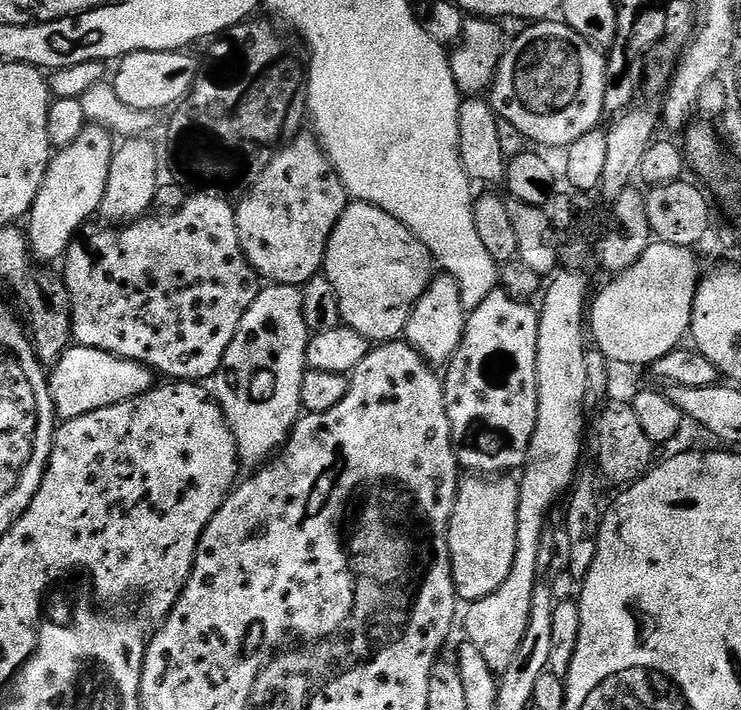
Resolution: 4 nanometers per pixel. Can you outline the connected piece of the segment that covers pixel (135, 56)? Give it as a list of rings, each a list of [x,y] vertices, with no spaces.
[[[177,50],[170,51],[136,51],[131,52],[120,58],[115,65],[116,72],[112,78],[112,85],[118,99],[121,100],[124,106],[134,110],[146,110],[147,112],[162,112],[162,109],[171,109],[176,104],[185,99],[192,89],[192,84],[196,80],[196,75],[199,72],[199,59],[197,60],[188,56],[189,53]]]

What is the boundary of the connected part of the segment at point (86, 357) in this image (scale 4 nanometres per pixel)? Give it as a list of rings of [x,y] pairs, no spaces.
[[[85,344],[69,346],[58,358],[56,364],[51,365],[48,376],[48,389],[56,407],[57,417],[61,421],[82,418],[82,414],[90,414],[94,410],[106,410],[106,406],[118,406],[122,402],[130,402],[142,394],[146,394],[154,386],[154,373],[145,364],[127,360],[121,356],[110,354],[106,350],[88,348]]]

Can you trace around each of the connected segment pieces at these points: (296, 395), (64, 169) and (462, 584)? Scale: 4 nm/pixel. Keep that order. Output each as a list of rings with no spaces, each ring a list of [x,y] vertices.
[[[269,283],[261,287],[258,298],[250,302],[250,310],[242,314],[238,334],[222,358],[222,366],[214,377],[214,399],[224,412],[226,422],[236,439],[236,449],[240,455],[241,465],[260,466],[277,450],[283,448],[296,421],[302,415],[300,395],[302,378],[308,368],[306,350],[310,333],[302,318],[303,291],[294,284]]]
[[[89,126],[70,142],[70,146],[59,149],[48,162],[42,186],[32,203],[32,210],[26,217],[26,235],[31,255],[37,261],[59,261],[70,245],[77,239],[76,231],[93,215],[100,211],[100,203],[106,194],[107,176],[110,172],[111,158],[114,151],[114,137],[105,128]]]
[[[468,478],[457,487],[447,540],[452,581],[461,601],[486,598],[506,582],[518,538],[519,489],[519,483],[512,478]]]

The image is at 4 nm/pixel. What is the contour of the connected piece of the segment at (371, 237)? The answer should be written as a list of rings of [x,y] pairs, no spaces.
[[[352,202],[330,234],[322,272],[334,286],[341,321],[369,342],[387,342],[404,336],[412,307],[430,286],[434,261],[430,250],[398,218],[373,204]]]

